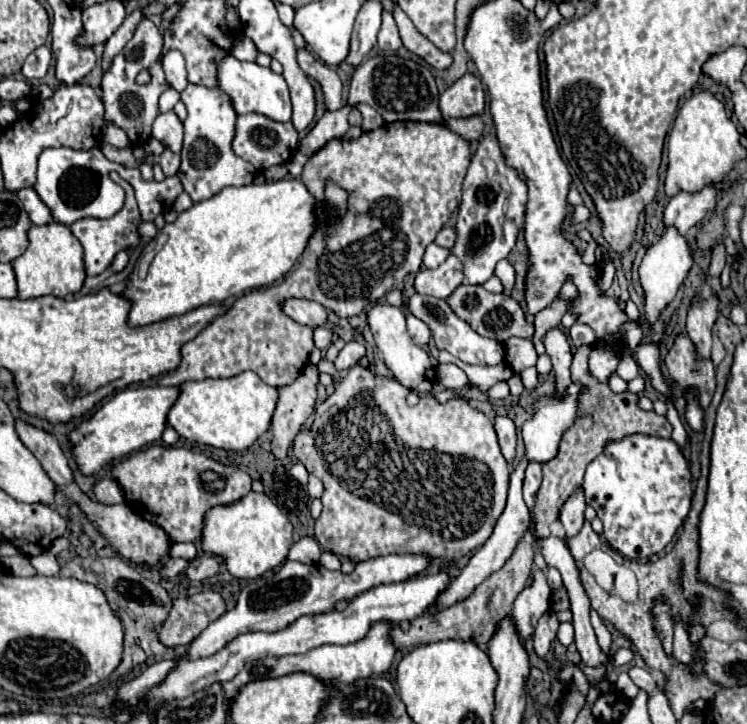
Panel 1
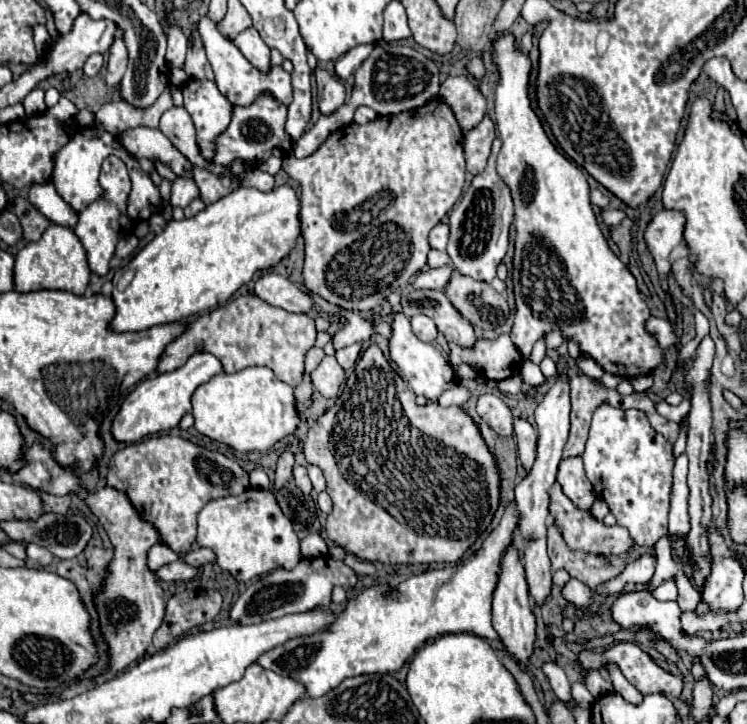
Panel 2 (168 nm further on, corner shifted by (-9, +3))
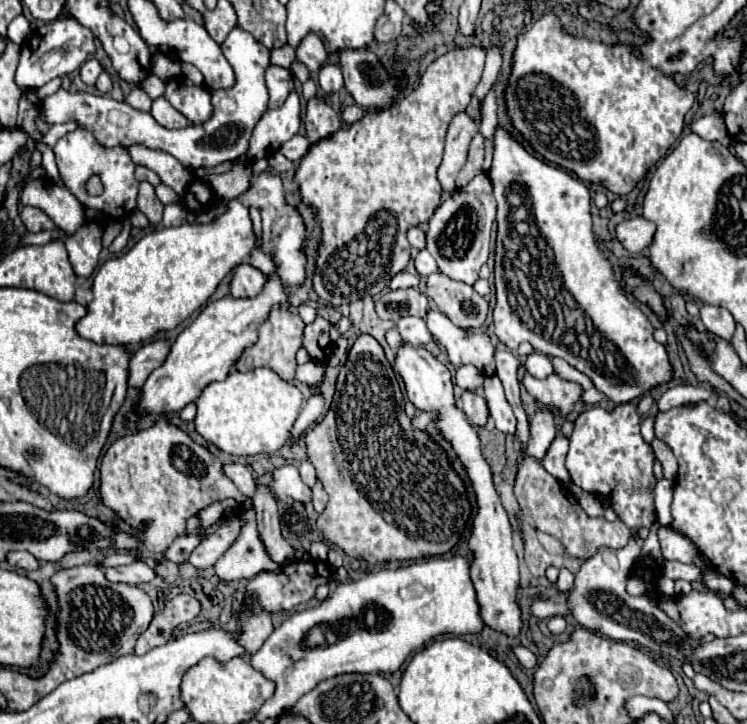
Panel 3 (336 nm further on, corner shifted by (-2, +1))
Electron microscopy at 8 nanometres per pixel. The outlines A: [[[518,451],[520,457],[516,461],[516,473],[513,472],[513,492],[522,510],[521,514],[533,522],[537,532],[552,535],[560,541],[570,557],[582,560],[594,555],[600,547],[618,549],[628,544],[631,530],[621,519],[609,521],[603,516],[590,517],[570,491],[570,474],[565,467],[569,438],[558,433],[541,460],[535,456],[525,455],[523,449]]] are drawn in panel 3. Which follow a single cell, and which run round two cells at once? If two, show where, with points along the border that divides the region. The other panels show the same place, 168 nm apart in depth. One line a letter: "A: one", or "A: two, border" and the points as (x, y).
A: two, border (541, 460), (541, 464), (557, 480), (568, 486)

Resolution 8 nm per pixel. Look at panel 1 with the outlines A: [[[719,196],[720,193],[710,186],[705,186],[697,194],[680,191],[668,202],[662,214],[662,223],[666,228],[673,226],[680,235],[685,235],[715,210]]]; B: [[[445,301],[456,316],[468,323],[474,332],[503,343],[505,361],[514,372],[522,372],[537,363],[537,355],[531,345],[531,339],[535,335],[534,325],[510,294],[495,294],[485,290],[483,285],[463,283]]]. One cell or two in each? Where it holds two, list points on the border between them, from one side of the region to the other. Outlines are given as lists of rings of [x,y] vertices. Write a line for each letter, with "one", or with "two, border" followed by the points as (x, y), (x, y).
A: one
B: two, border (530, 339), (511, 336), (503, 343)

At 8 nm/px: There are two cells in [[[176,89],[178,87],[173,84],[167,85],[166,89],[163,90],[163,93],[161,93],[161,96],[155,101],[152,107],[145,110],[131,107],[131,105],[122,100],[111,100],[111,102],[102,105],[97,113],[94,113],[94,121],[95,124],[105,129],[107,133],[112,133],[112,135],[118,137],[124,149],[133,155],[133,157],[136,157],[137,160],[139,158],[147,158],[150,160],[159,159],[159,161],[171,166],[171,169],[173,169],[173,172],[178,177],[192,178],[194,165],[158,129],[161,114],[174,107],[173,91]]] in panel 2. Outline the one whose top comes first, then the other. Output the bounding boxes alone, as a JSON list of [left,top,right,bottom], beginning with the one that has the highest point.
[[94,84,178,137],[118,126,194,178]]

